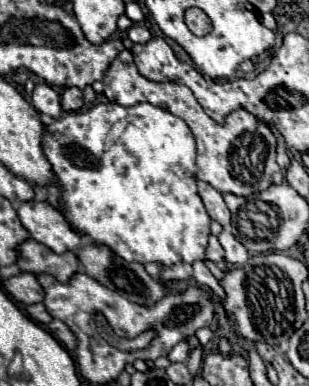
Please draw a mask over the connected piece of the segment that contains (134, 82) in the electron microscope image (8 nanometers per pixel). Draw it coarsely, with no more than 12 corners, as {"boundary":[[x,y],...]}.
{"boundary":[[107,69],[111,103],[151,103],[197,141],[197,179],[249,197],[283,181],[271,129],[247,111],[215,123],[189,87]]}

